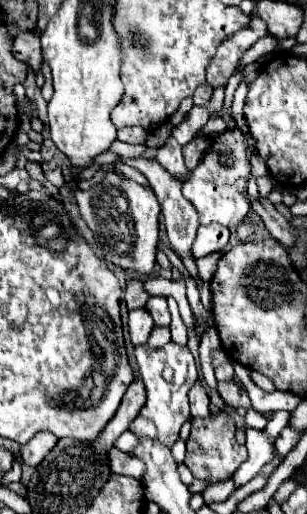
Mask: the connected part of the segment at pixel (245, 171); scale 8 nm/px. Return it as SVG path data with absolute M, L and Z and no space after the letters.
M238 124L226 128L226 132L214 134L210 138L208 150L204 152L198 168L182 184L184 196L194 204L200 216L200 224L218 222L222 226L238 226L250 212L248 200L248 178L252 176L250 156L258 152L258 144L252 134L244 134Z

